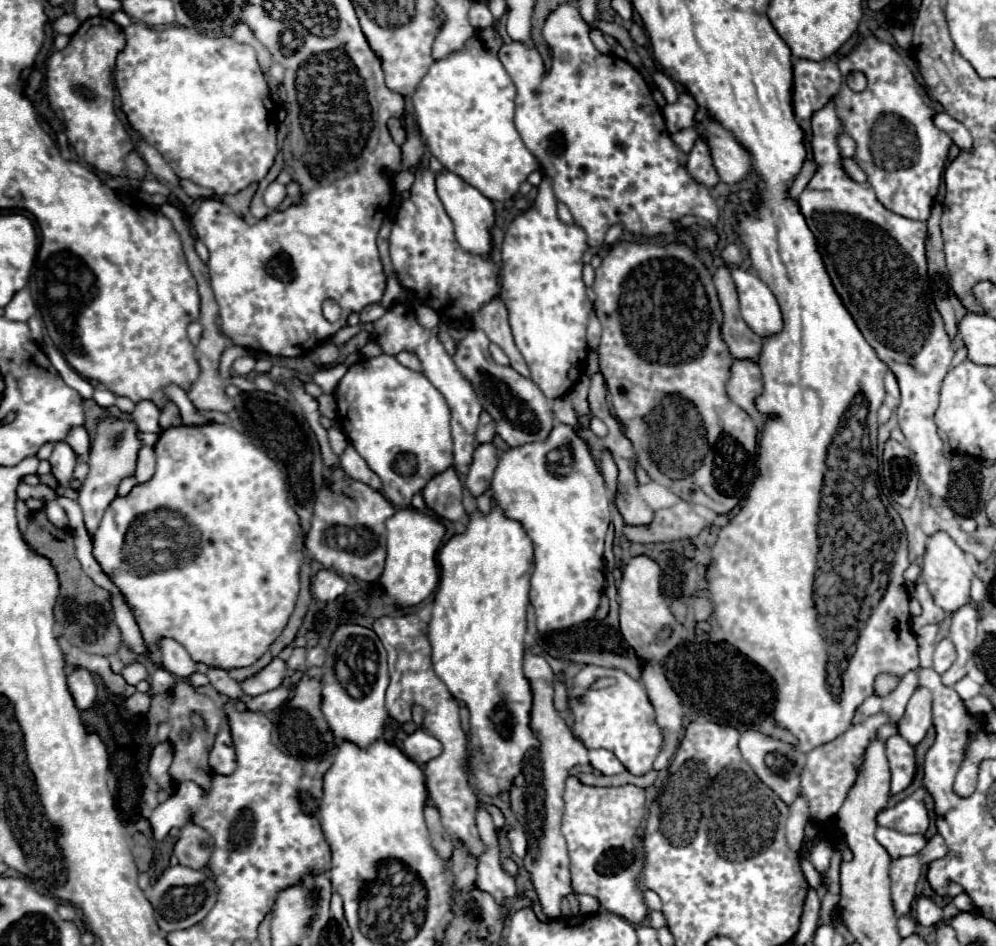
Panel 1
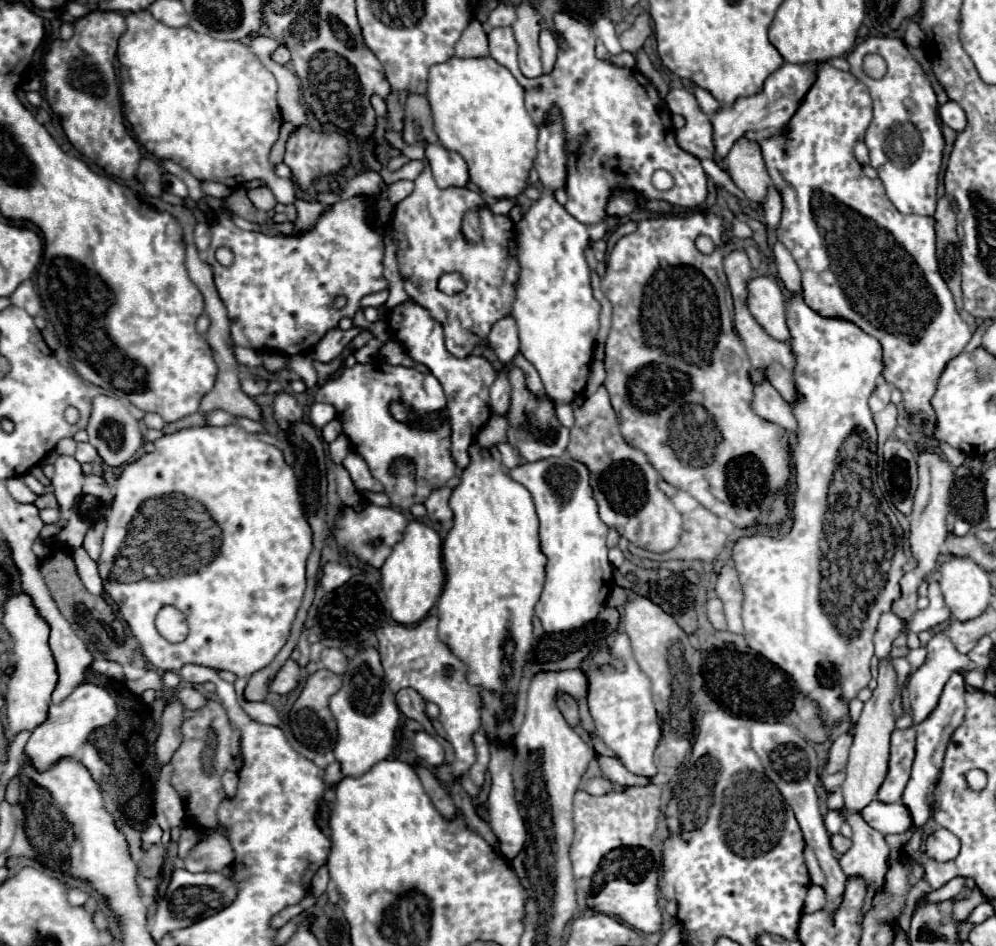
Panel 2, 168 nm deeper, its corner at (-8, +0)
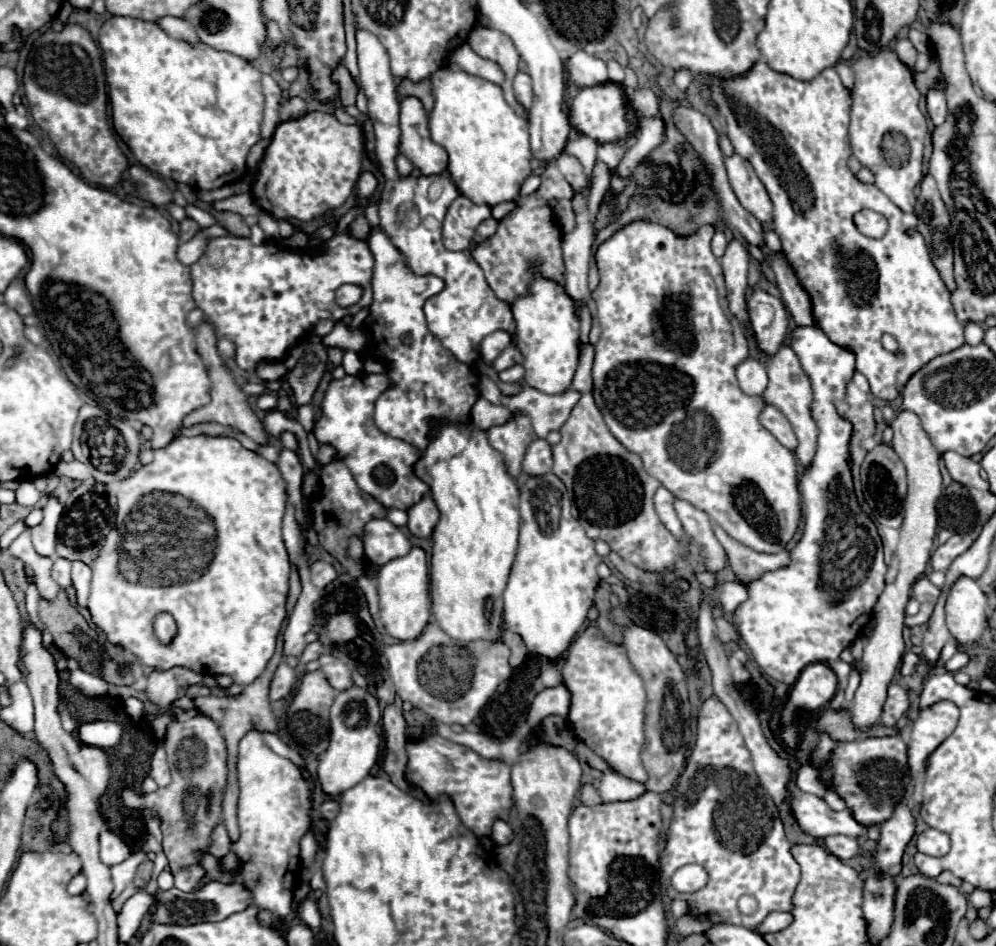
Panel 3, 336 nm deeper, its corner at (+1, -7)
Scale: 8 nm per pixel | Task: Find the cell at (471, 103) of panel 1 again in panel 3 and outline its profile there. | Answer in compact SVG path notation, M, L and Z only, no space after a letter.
M442 66L430 78L434 110L430 112L430 136L448 152L448 172L458 186L460 194L476 204L496 206L500 202L510 202L518 196L522 182L530 176L530 146L528 146L528 122L520 118L504 100L502 88L494 82L482 80L478 76L466 74L464 70L454 70Z

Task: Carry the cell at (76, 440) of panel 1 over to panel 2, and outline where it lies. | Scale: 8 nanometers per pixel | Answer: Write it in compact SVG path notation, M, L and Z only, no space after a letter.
M79 443L77 451L73 455L79 463L93 463L97 459L97 451L89 443Z

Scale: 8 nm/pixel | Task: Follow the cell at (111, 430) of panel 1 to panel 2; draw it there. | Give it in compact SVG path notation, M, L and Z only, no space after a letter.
M101 519L99 523L95 523L95 527L91 527L91 531L87 531L85 541L83 541L83 549L87 551L87 555L97 563L99 561L99 553L101 553L101 537L105 531L105 521Z

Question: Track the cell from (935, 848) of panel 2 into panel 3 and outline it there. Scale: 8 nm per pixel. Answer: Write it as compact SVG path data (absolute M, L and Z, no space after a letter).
M928 828L916 836L916 846L918 846L918 852L940 858L950 850L950 838L940 830Z

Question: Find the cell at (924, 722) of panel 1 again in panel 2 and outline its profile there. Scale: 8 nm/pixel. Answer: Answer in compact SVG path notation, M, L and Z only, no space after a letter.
M939 631L939 633L935 633L933 639L927 643L927 651L929 651L929 653L927 653L925 663L923 663L919 669L915 669L915 671L909 675L909 679L907 679L909 711L911 711L911 715L913 715L915 725L921 723L923 719L927 719L927 715L937 707L939 695L941 695L941 691L943 691L947 679L953 675L955 669L959 669L959 667L977 669L977 665L975 665L967 655L961 655L961 653L953 647L953 643L951 643L947 631Z

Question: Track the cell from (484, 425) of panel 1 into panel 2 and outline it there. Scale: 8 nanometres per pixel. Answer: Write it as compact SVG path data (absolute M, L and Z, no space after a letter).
M501 369L497 373L497 381L491 387L491 411L497 415L505 415L511 401L511 385L507 373Z

